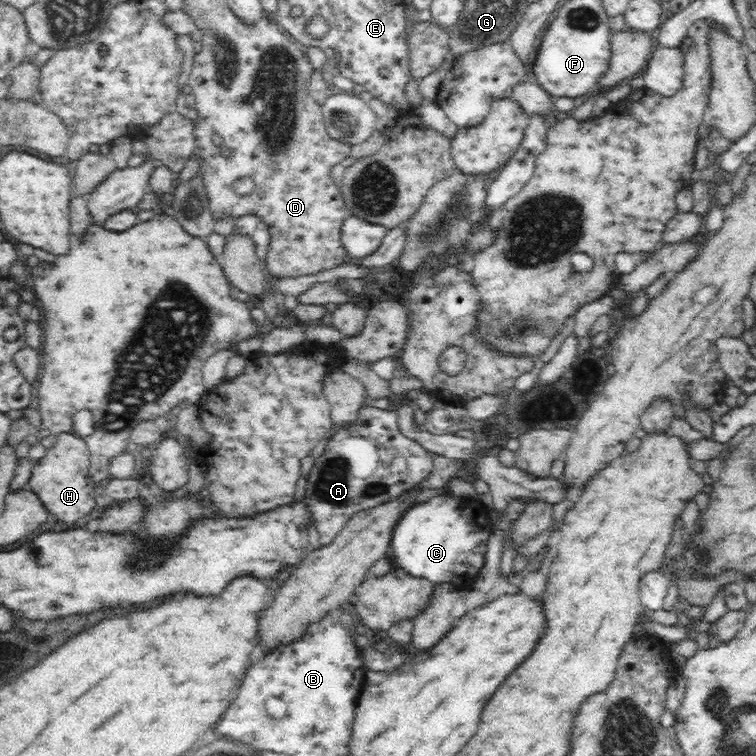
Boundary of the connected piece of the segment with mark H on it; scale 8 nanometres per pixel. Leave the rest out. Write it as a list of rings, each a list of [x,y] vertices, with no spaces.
[[[74,432],[58,434],[58,440],[48,448],[43,458],[36,462],[26,487],[34,489],[53,515],[53,520],[74,522],[96,507],[96,482],[91,477],[91,452],[84,437]]]

